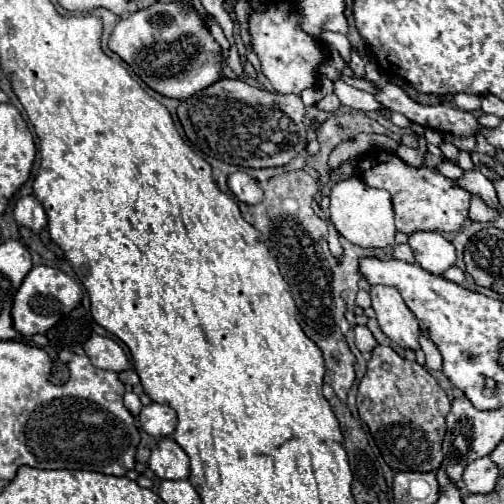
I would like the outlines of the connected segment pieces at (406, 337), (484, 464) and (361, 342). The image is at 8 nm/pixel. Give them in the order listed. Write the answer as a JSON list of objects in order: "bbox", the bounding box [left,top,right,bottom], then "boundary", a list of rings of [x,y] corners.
[{"bbox":[369,286,419,348],"boundary":[[[369,286],[375,318],[383,334],[401,348],[419,348],[419,322],[401,294],[391,286]]]},{"bbox":[463,456,499,494],"boundary":[[[489,456],[473,460],[463,472],[463,486],[471,494],[487,494],[495,488],[499,478],[499,468],[489,460]]]},{"bbox":[353,326,377,354],"boundary":[[[355,326],[353,330],[355,330],[355,344],[363,354],[371,352],[377,346],[377,342],[375,342],[375,338],[367,326]]]}]

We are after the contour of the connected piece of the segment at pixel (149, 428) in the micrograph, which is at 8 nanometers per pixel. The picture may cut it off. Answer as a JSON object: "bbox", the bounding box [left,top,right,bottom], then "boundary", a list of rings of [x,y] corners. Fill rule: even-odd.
{"bbox":[139,402,177,438],"boundary":[[[153,402],[141,410],[139,422],[147,434],[151,434],[155,438],[163,438],[163,436],[173,434],[175,424],[177,424],[177,416],[175,416],[173,408]]]}

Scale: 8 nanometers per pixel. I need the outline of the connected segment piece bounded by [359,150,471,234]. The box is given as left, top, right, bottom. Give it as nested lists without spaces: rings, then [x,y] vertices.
[[[375,150],[363,156],[359,162],[359,172],[365,184],[371,188],[383,188],[391,194],[395,210],[395,226],[399,232],[411,234],[417,230],[435,230],[435,232],[457,232],[469,214],[469,192],[455,188],[453,180],[433,172],[431,168],[413,168],[399,160],[393,152]]]

